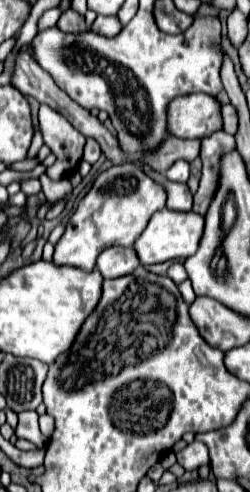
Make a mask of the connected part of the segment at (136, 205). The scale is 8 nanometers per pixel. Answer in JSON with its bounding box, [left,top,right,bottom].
[53,164,165,272]

